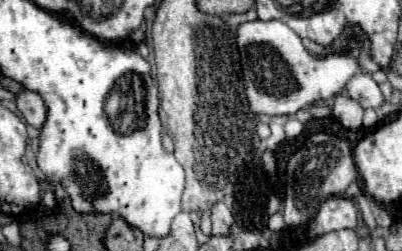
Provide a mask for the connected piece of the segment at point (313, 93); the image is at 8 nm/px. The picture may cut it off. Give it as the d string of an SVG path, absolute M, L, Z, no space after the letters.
M251 20L237 28L237 48L241 54L241 68L245 80L245 96L253 114L289 116L309 108L321 100L337 96L345 84L361 70L359 54L363 42L355 36L347 38L345 46L327 56L313 56L301 38L279 20Z

